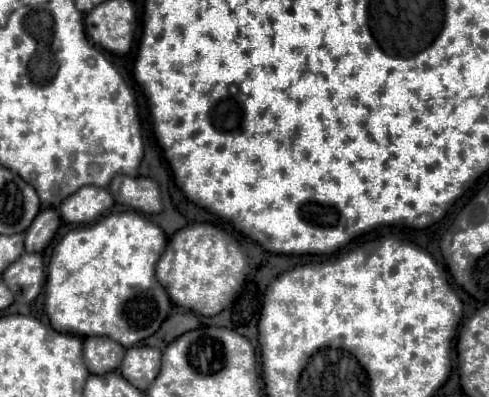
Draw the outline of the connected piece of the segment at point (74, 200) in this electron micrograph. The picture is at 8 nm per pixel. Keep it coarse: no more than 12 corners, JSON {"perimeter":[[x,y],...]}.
{"perimeter":[[83,186],[61,204],[69,224],[87,224],[105,214],[107,188]]}

